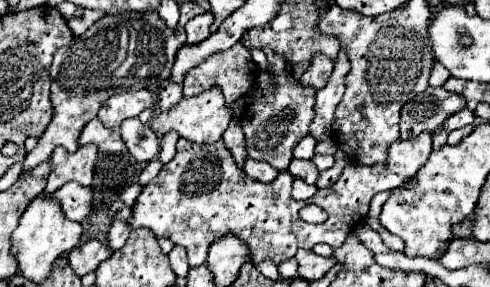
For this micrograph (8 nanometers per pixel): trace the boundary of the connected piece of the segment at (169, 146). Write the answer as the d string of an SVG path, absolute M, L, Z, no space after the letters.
M166 133L166 135L162 137L160 157L158 157L162 163L168 163L168 161L174 159L174 155L176 155L176 141L178 141L178 139L180 139L178 133Z

